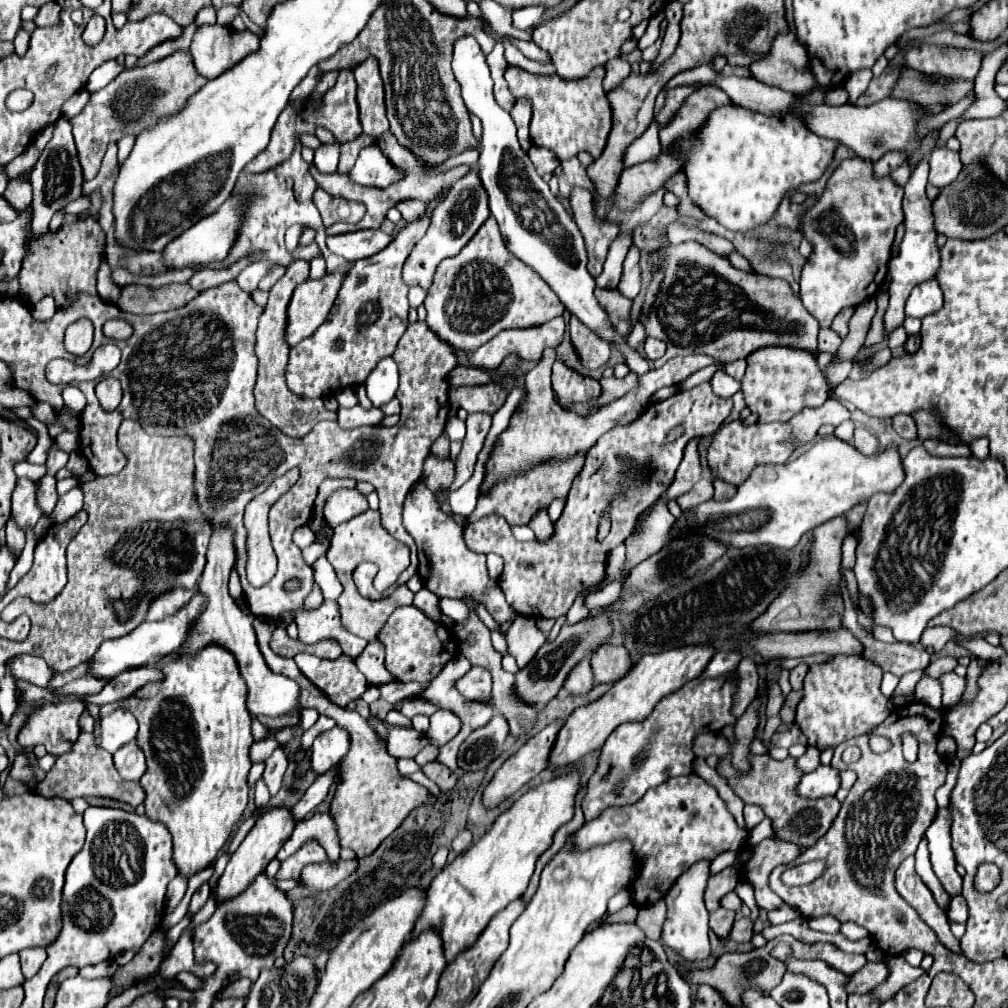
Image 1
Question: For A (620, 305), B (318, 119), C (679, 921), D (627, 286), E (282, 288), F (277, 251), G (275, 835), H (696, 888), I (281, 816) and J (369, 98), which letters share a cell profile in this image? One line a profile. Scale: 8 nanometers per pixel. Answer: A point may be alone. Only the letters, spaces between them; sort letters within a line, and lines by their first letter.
A
B
C H
D
E
F
G I
J

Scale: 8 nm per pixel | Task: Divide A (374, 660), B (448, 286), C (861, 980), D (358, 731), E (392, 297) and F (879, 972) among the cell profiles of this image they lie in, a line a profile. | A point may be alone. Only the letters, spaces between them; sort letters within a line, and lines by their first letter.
A
B
C F
D
E

